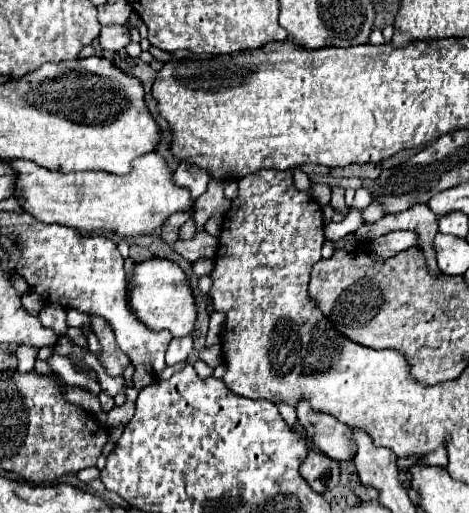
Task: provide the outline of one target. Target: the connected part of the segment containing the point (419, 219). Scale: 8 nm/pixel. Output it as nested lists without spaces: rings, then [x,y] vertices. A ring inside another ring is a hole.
[[[413,205],[411,209],[405,209],[401,213],[385,215],[377,223],[365,223],[353,235],[359,241],[371,241],[373,237],[381,237],[389,231],[407,229],[407,231],[417,233],[419,247],[429,249],[429,247],[433,247],[433,237],[437,235],[437,225],[439,225],[439,219],[437,219],[437,215],[431,213],[431,209],[427,205]]]

